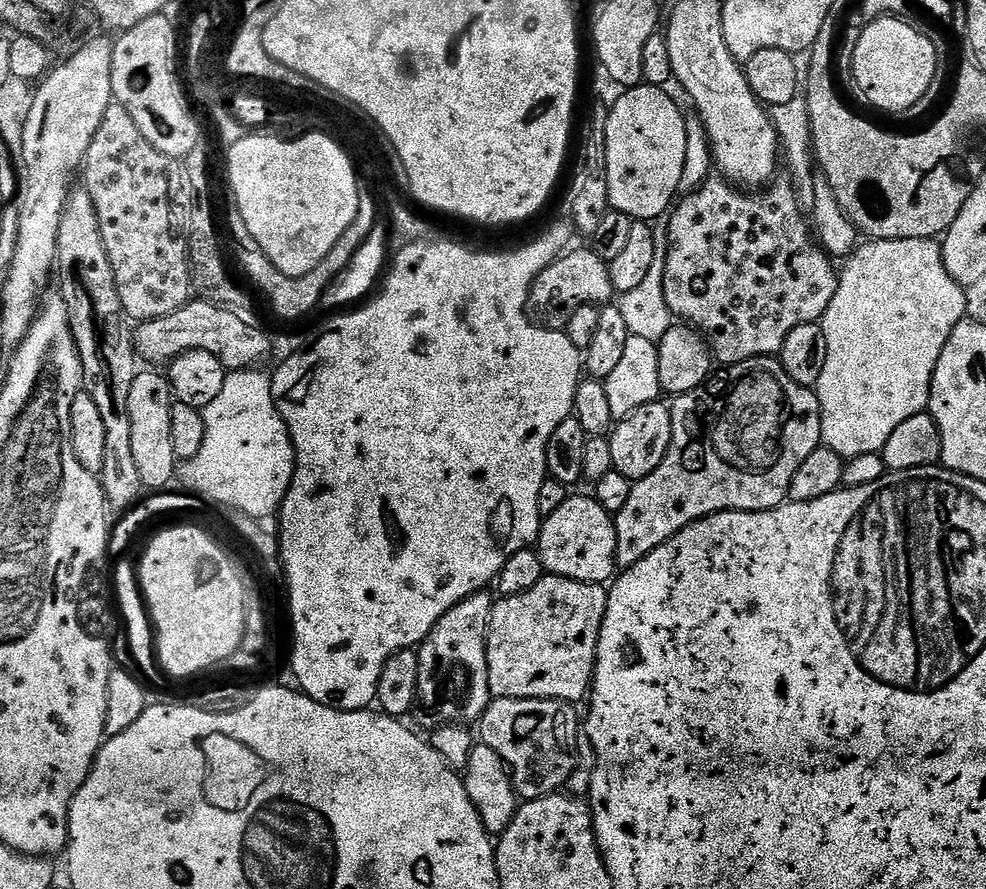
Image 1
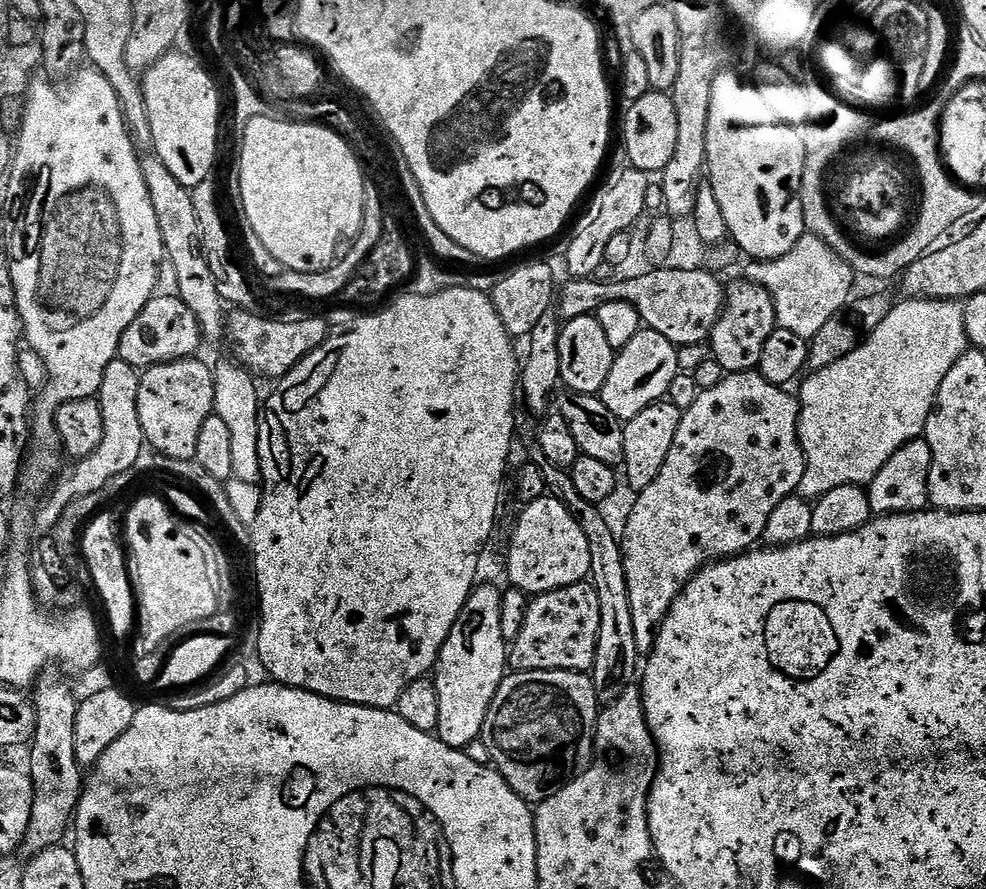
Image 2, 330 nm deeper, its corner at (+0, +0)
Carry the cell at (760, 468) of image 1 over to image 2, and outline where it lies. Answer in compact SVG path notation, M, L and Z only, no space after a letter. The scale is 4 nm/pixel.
M759 371L734 372L725 375L722 382L713 388L705 388L700 397L689 408L682 412L682 423L678 426L678 435L674 437L674 446L670 446L670 455L666 458L666 466L662 466L658 478L646 486L635 497L632 513L624 524L622 531L622 547L624 550L624 569L626 570L626 586L630 586L630 615L634 617L634 642L637 653L647 654L656 644L656 634L660 631L660 623L666 618L670 606L678 598L678 594L692 581L692 577L701 568L718 560L727 560L730 556L739 556L742 552L755 549L763 541L766 521L782 498L793 495L799 489L804 473L804 451L800 445L800 401L792 396L781 385L771 384Z

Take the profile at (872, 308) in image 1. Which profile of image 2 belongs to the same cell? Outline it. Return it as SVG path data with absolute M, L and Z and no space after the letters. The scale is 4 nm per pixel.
M904 298L902 300L901 304L899 301L899 303L892 307L890 314L886 314L882 326L878 326L878 330L874 330L869 334L854 351L846 354L846 358L842 358L822 370L812 372L799 385L799 387L801 386L800 392L798 391L798 399L800 401L800 445L804 451L804 473L802 474L802 482L798 492L799 495L809 502L830 494L830 490L835 490L838 486L850 486L851 484L866 486L882 470L882 466L886 466L886 462L890 462L890 458L894 458L894 454L898 450L902 450L902 446L906 446L906 442L921 439L926 422L936 406L936 395L942 386L942 378L946 378L950 366L954 366L954 362L958 362L958 358L962 358L962 354L969 351L970 345L966 338L963 303L954 300L913 298Z

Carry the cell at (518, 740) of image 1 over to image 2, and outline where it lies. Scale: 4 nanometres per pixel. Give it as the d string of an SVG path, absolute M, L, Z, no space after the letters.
M542 670L541 672L513 671L511 674L505 675L503 682L498 686L498 694L494 694L494 702L490 702L490 710L486 714L482 739L488 751L488 759L494 765L496 771L500 773L502 779L504 779L523 800L527 800L528 803L533 806L541 804L543 800L555 794L569 777L573 775L574 769L577 767L577 765L575 766L576 759L578 759L587 748L591 749L593 747L594 737L596 735L598 709L600 707L600 699L596 697L594 682L588 672L567 672L566 670Z

